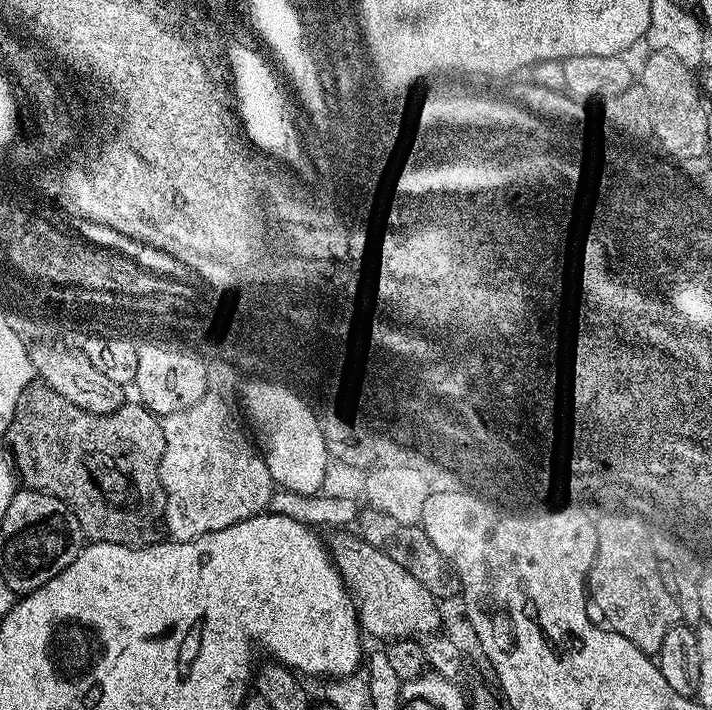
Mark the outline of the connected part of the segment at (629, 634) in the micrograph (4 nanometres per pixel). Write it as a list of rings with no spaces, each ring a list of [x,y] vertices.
[[[632,514],[604,515],[599,517],[596,525],[598,550],[588,572],[588,616],[595,624],[622,634],[622,638],[630,638],[638,650],[659,653],[666,634],[670,634],[672,627],[682,620],[677,597],[665,577],[664,580],[660,577],[662,568],[658,563],[657,549],[645,521]]]

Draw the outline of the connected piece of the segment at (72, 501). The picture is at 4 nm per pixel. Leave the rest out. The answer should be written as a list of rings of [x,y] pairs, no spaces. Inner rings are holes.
[[[33,382],[16,399],[6,443],[23,487],[45,492],[66,502],[89,541],[145,548],[165,539],[166,494],[160,481],[164,435],[161,421],[143,404],[125,402],[114,414],[90,414],[74,406],[74,402],[66,402],[62,394],[54,394],[54,390],[43,382]]]

